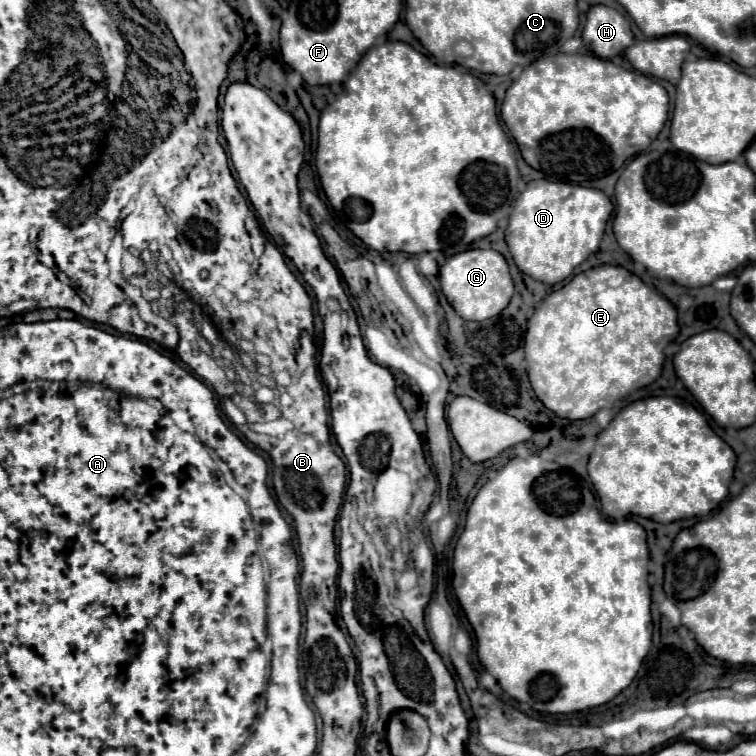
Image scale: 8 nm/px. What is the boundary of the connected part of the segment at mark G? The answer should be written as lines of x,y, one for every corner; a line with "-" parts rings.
468,249
444,261
438,273
446,301
464,321
486,321
502,313
514,293
514,283
506,259
494,249

